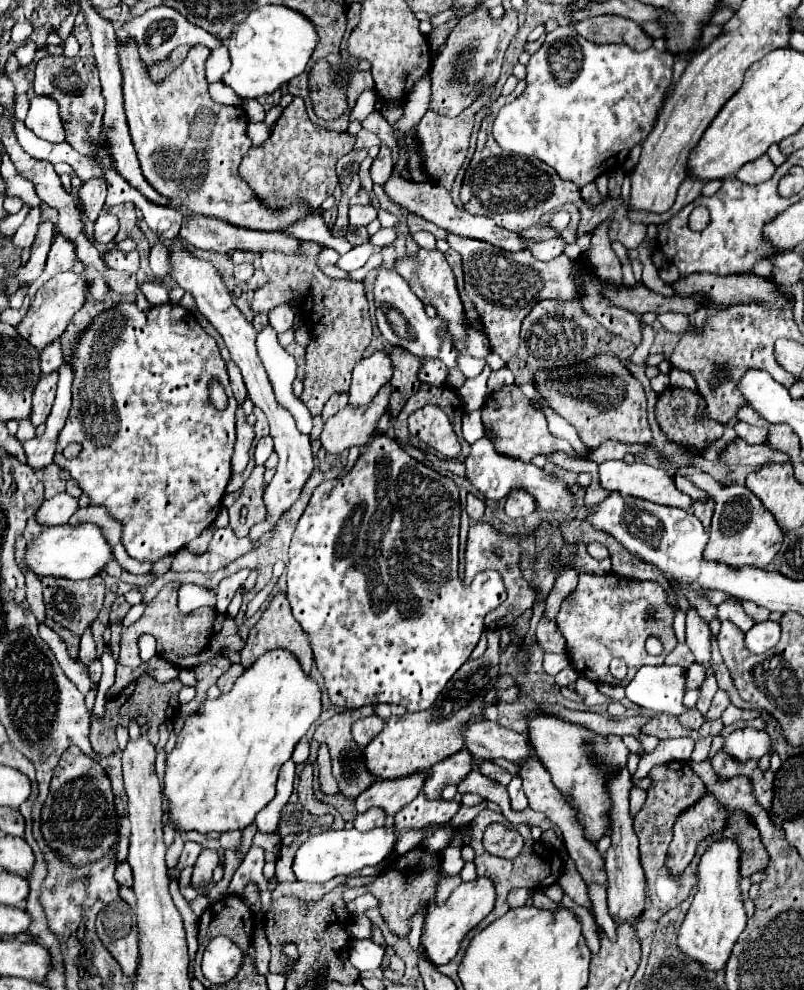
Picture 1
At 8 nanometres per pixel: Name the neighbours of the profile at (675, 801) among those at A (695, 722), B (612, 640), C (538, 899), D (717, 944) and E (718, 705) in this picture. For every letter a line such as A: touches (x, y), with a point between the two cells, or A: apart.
A: apart
B: apart
C: apart
D: touches (695, 872)
E: apart

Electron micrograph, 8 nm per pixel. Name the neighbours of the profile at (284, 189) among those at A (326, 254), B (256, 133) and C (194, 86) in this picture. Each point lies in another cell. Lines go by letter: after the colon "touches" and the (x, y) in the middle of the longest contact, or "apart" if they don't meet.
A: apart
B: touches (264, 141)
C: touches (262, 197)

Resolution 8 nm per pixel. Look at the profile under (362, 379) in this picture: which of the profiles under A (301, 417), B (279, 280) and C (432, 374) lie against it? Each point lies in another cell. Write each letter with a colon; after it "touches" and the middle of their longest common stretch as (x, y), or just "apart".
A: apart
B: touches (352, 371)
C: apart

